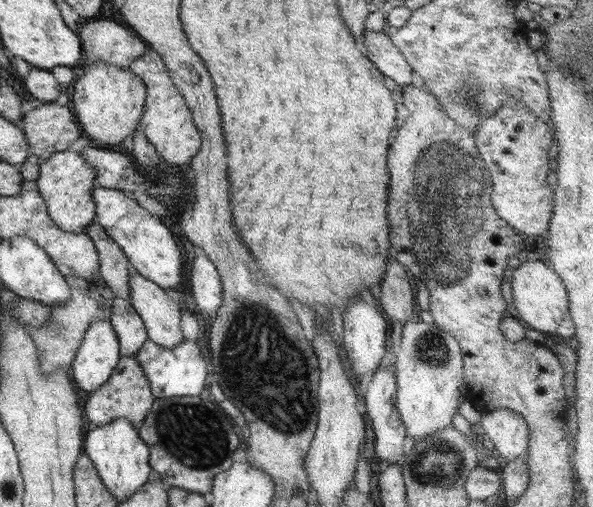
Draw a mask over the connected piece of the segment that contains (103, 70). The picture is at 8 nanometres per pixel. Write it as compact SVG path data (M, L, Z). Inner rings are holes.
M95 62L85 69L73 86L73 113L82 132L93 146L109 148L123 143L127 135L139 129L147 87L143 79L128 69Z

